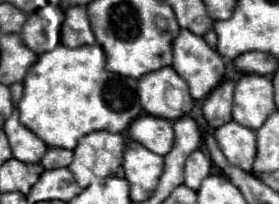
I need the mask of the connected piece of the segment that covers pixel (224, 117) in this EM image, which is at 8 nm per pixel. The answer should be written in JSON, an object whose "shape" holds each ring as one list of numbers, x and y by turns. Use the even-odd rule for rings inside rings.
{"shape":[[222,81,206,97,202,111,212,129,232,121,232,93,234,93,234,81]]}

